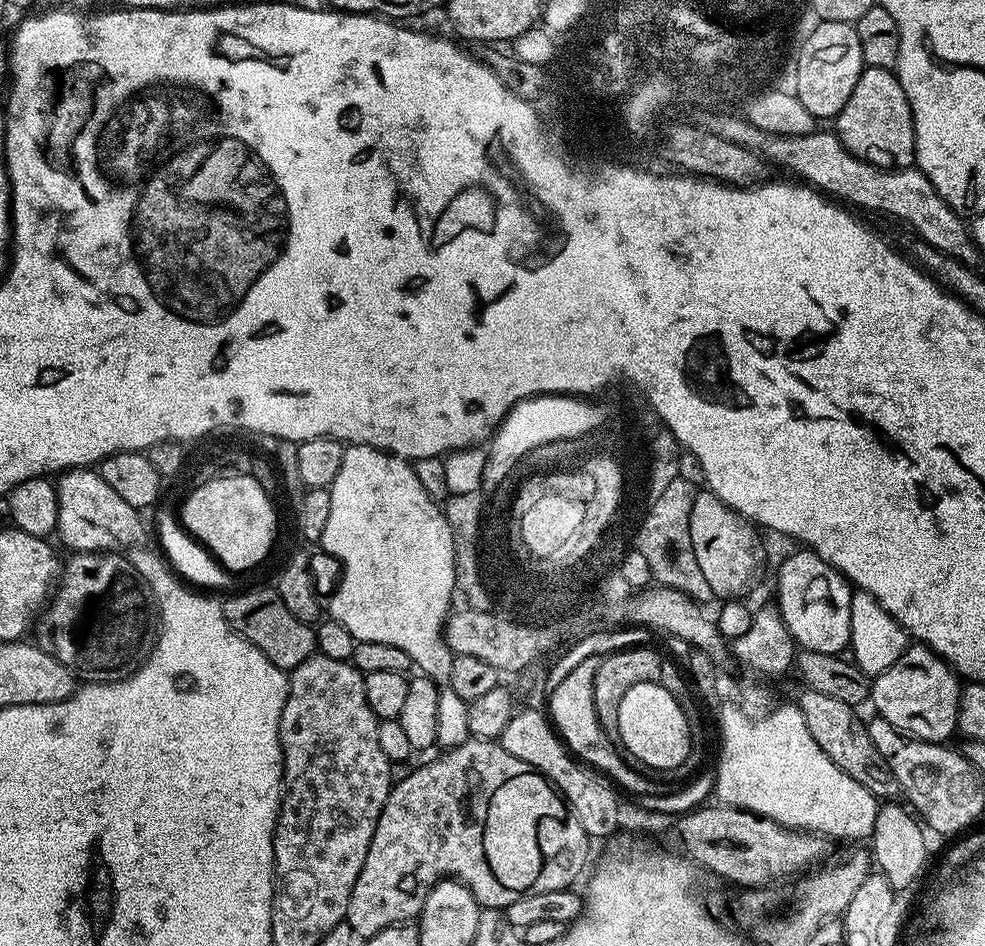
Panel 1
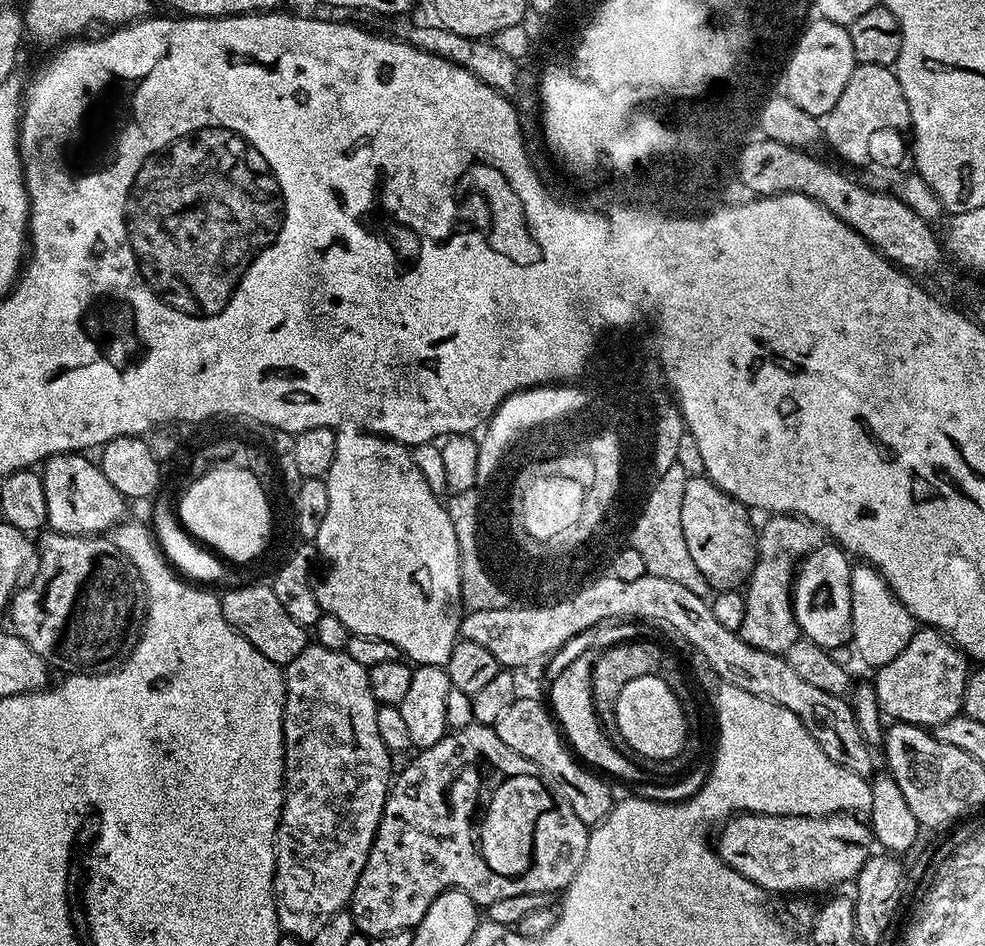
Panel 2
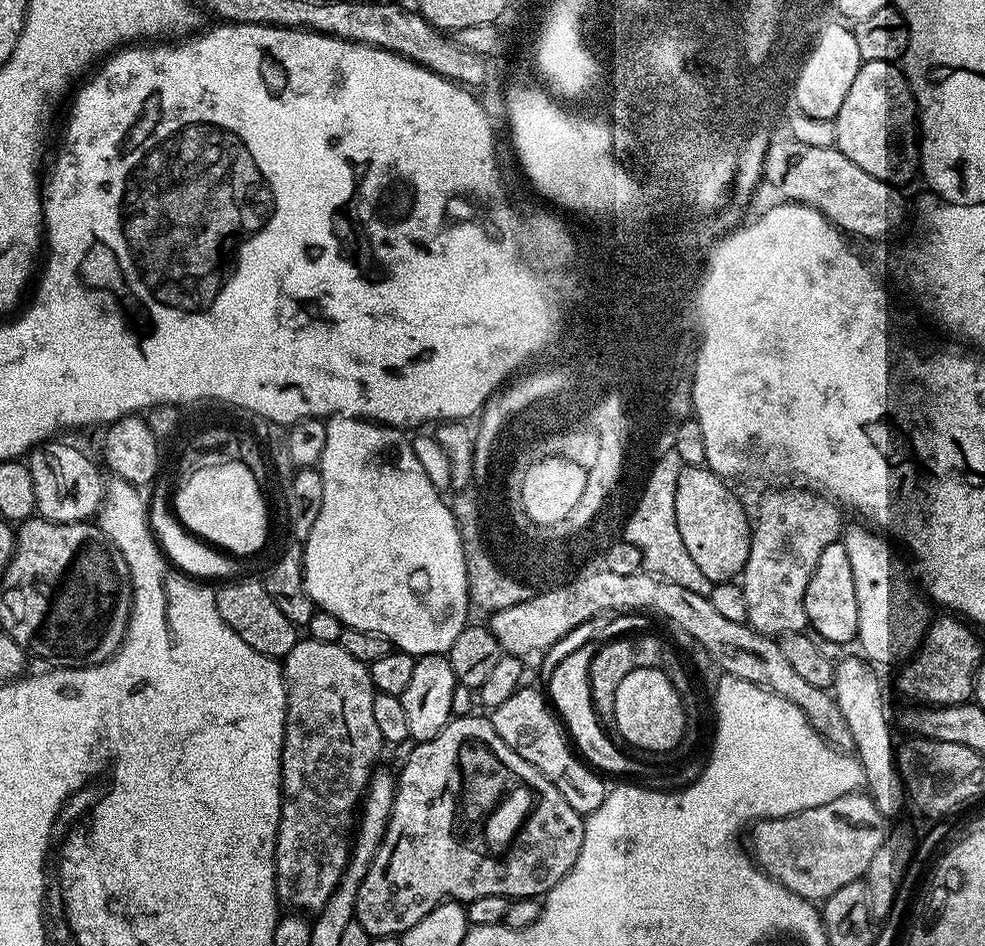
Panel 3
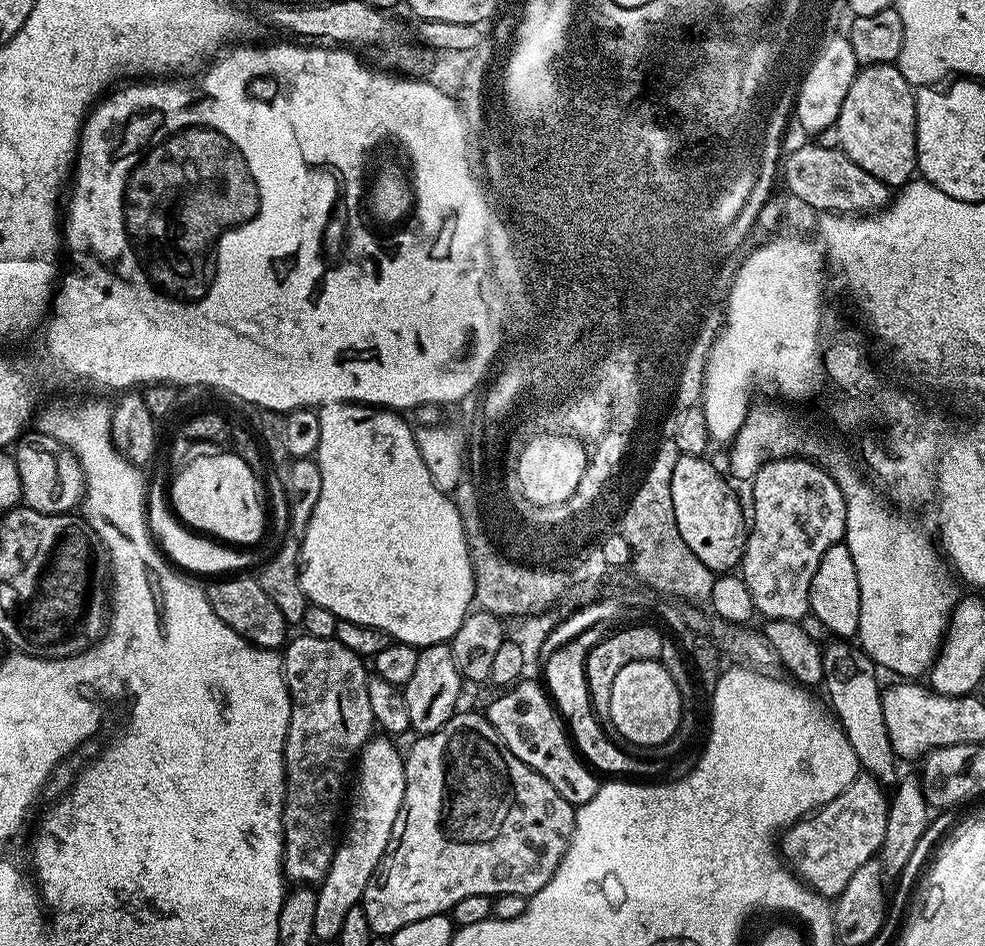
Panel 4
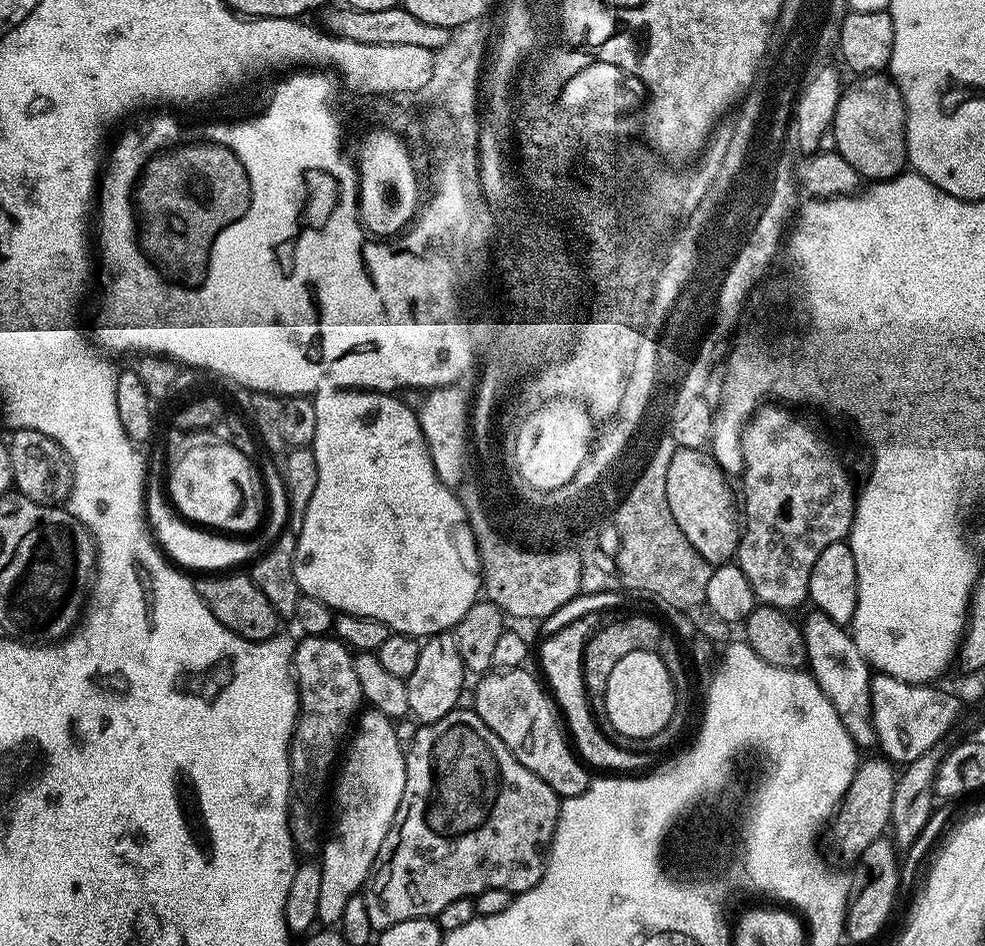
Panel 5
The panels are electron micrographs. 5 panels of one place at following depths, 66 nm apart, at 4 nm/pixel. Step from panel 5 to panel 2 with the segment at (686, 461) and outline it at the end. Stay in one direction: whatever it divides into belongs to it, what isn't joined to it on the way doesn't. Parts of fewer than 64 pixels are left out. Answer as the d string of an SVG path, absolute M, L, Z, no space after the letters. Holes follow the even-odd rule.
M707 475L689 476L685 482L686 494L682 494L682 534L686 534L686 546L690 550L690 558L694 558L698 570L702 570L702 578L717 593L731 592L747 585L756 565L757 529L752 529L749 509L732 496L727 496Z

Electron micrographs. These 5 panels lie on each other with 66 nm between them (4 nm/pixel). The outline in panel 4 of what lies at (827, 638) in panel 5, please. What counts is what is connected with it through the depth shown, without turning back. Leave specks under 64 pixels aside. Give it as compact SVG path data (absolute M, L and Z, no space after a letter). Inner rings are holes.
M832 642L824 648L824 683L822 691L832 703L831 711L840 729L846 734L861 769L885 786L895 785L898 779L898 757L892 748L890 734L886 734L886 718L882 718L880 694L882 683L876 677L878 665L863 647L851 648L848 642Z

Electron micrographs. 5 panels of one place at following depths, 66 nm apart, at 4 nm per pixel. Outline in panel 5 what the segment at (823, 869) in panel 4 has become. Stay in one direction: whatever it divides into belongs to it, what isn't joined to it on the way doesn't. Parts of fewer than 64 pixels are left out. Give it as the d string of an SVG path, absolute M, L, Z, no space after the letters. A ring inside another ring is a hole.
M880 754L872 755L876 756L870 757L869 760L861 759L857 763L854 778L830 821L832 844L844 856L863 857L866 846L881 839L889 831L890 802L894 802L894 786L898 772L893 761Z

